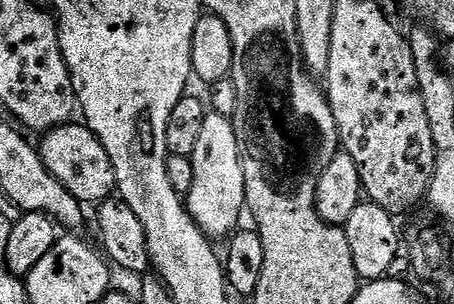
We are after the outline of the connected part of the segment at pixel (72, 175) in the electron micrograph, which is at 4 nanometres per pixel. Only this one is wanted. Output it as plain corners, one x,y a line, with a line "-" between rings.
81,122
60,124
51,128
40,137
39,151
43,166
62,184
76,200
85,206
96,206
114,195
117,186
117,175
103,150
103,142

